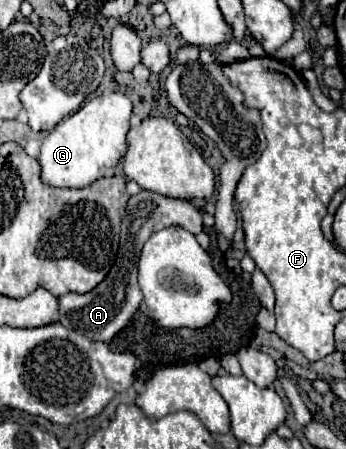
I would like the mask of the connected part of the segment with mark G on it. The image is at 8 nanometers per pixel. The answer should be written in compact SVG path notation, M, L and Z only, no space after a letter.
M122 92L100 94L86 100L86 104L78 112L66 116L44 138L38 158L42 166L42 182L60 188L84 188L90 186L94 180L102 178L104 172L114 168L126 154L130 116L132 102Z

